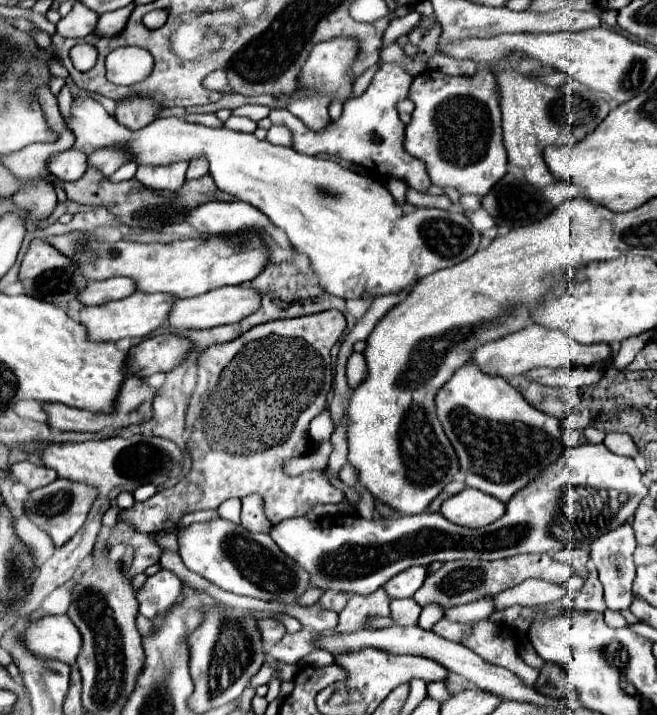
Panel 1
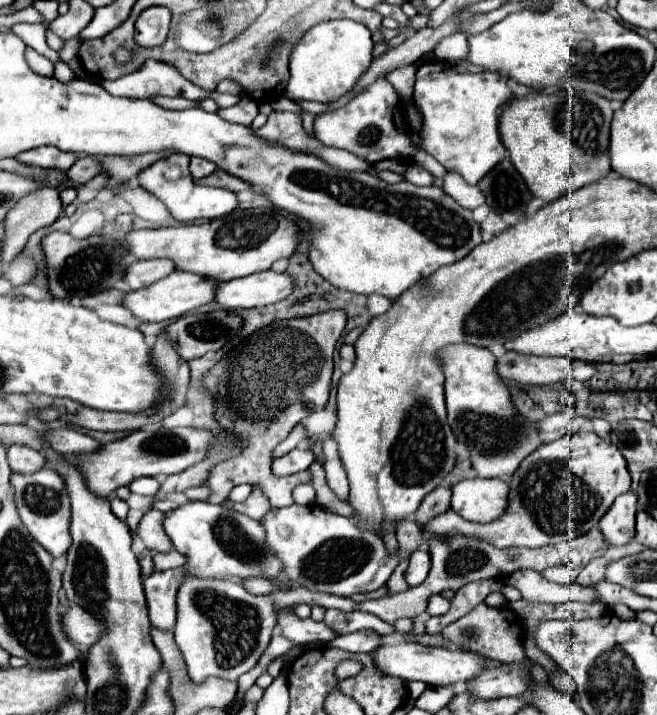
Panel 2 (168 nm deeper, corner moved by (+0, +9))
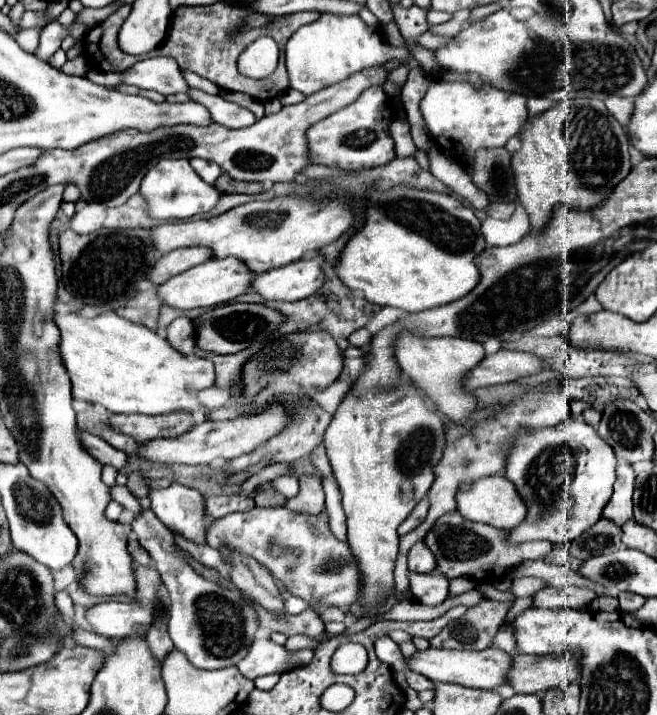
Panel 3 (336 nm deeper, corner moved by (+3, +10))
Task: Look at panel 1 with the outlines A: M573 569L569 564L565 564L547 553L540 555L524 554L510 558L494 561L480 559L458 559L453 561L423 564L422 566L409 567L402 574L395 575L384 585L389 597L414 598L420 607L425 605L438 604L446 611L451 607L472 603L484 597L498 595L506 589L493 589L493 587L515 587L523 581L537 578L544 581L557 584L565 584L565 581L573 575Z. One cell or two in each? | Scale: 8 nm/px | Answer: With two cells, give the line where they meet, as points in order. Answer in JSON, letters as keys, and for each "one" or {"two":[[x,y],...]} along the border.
{"A":{"two":[[427,564],[425,578],[413,594],[414,597]]}}

